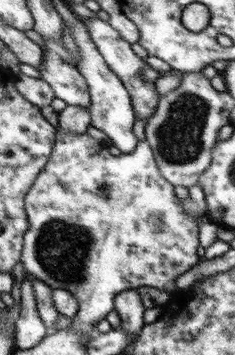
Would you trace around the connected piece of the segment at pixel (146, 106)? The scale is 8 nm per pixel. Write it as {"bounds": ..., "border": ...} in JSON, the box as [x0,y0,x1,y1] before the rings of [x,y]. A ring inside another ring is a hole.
{"bounds":[81,17,160,121],"border":[[[82,17],[81,19],[87,25],[91,40],[95,47],[98,48],[100,55],[102,55],[108,67],[119,77],[124,88],[129,92],[137,119],[148,121],[156,113],[156,105],[159,105],[158,99],[160,99],[160,95],[156,91],[156,79],[160,77],[160,73],[150,67],[150,64],[147,64],[142,58],[136,56],[130,46],[131,43],[126,41],[112,26],[102,24],[102,21],[96,17]]]}

